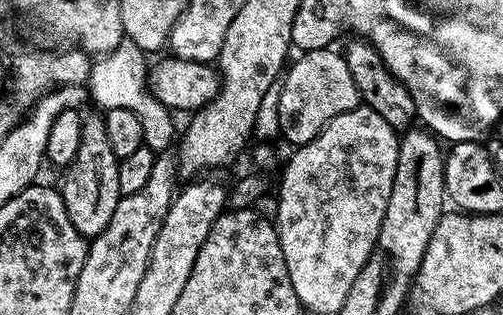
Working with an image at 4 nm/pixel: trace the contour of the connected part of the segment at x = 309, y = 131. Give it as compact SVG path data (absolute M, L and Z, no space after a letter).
M328 47L326 49L309 49L298 54L299 58L292 60L290 64L286 66L285 72L281 77L281 99L279 100L279 137L282 140L287 140L291 147L298 147L309 143L314 139L318 133L325 128L333 119L337 119L337 115L345 115L345 111L353 111L359 104L359 92L357 91L357 83L353 83L353 71L349 71L349 63L345 63L342 52L335 47Z

